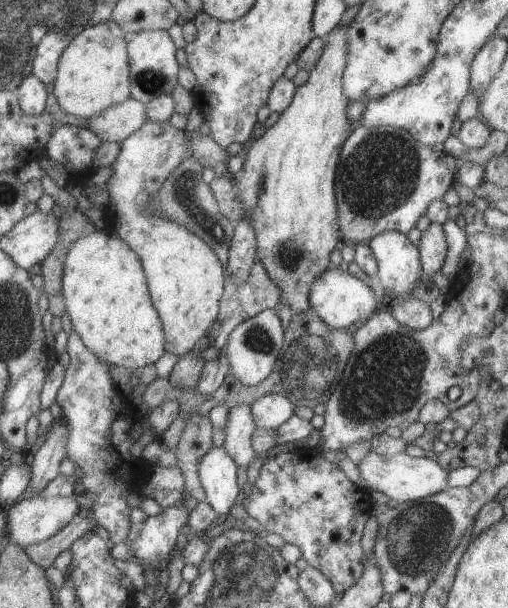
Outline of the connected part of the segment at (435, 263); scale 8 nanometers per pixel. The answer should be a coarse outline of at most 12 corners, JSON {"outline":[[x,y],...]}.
{"outline":[[431,222],[417,246],[423,271],[441,271],[448,248],[443,226]]}

